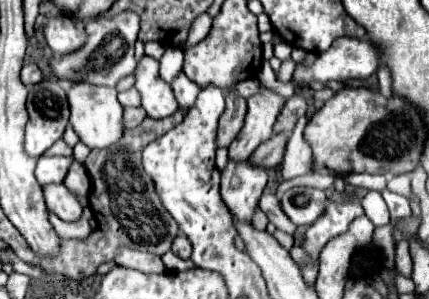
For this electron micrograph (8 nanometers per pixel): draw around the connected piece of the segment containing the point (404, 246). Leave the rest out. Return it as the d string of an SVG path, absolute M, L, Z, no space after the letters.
M398 242L396 246L396 270L408 278L412 274L412 256L408 250L408 242Z

